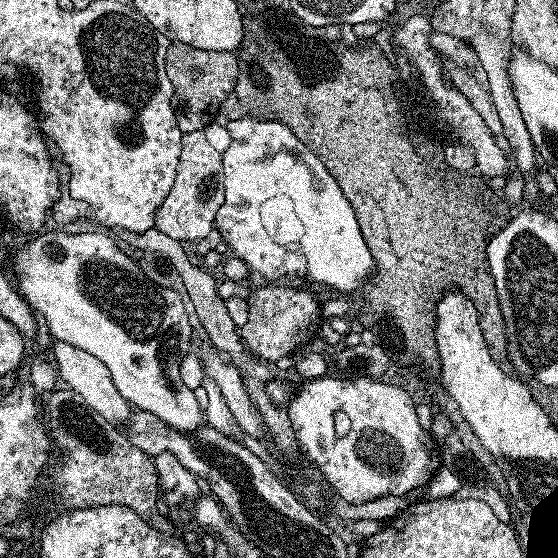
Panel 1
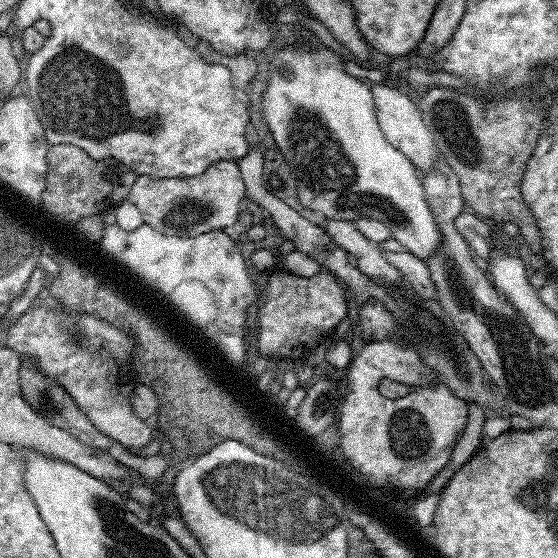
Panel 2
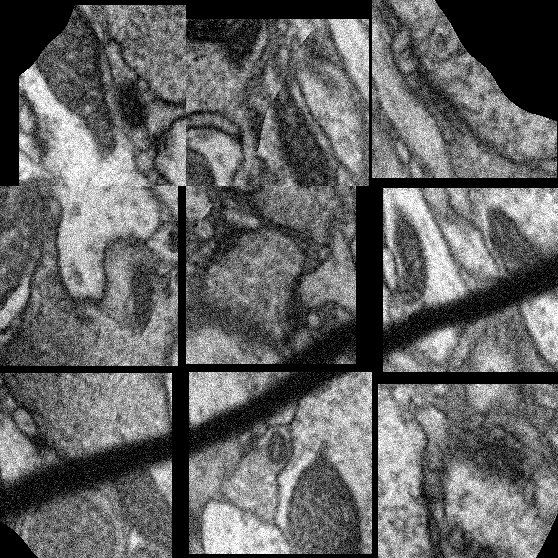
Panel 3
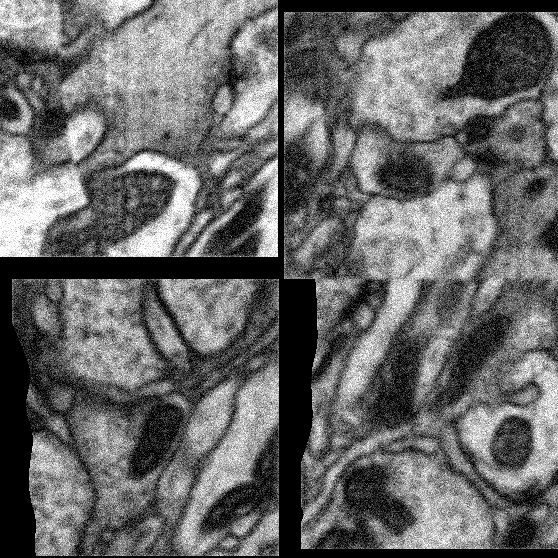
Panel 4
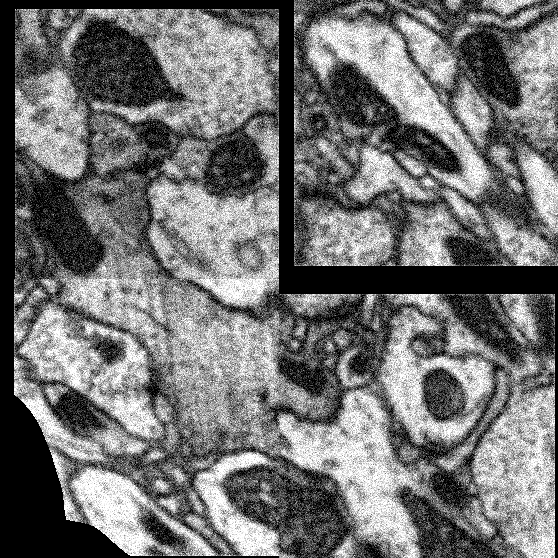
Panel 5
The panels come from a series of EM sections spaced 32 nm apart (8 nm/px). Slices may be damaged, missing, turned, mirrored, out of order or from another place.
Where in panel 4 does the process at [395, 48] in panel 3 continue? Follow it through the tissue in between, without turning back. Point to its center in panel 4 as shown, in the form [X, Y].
[347, 327]

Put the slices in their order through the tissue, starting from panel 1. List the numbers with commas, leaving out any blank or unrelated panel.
1, 2, 4, 5, 3

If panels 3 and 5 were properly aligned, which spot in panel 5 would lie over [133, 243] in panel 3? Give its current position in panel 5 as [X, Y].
[334, 401]

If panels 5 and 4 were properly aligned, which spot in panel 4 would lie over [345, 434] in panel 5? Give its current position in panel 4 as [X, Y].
[33, 178]

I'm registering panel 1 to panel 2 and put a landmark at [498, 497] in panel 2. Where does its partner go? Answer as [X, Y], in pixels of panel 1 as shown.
[427, 548]

